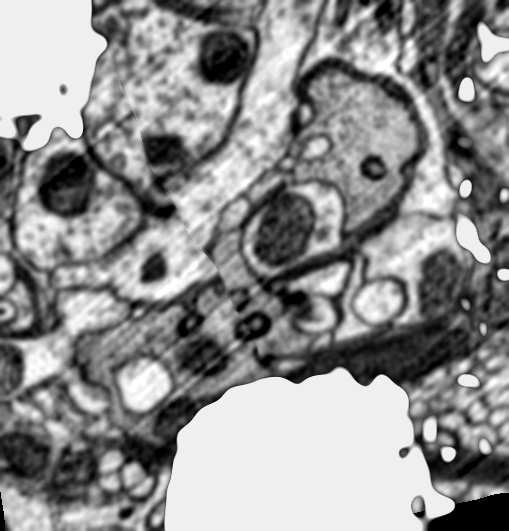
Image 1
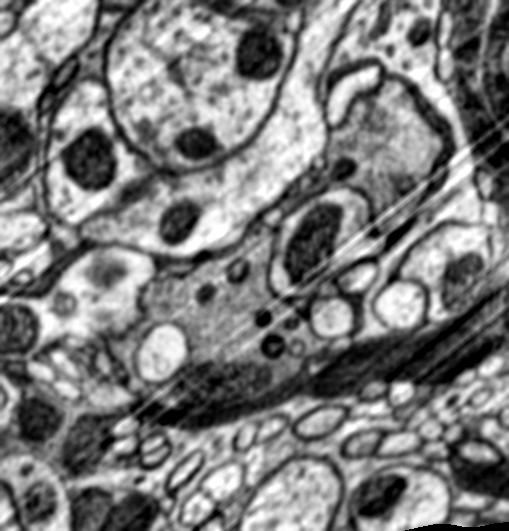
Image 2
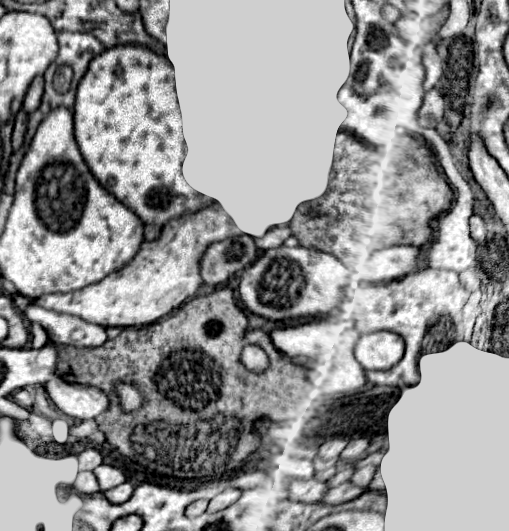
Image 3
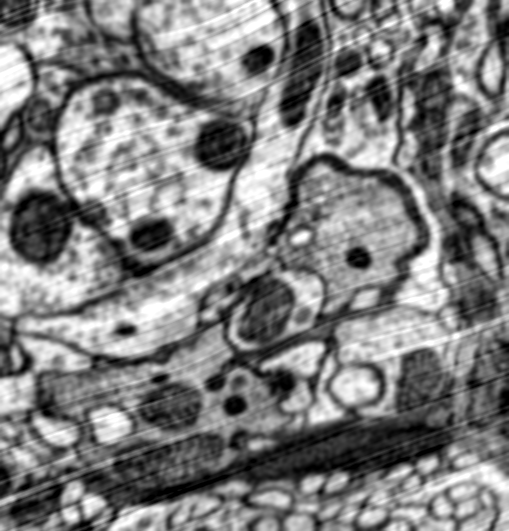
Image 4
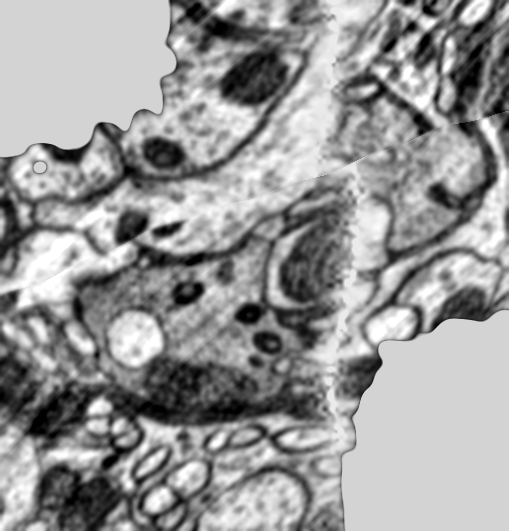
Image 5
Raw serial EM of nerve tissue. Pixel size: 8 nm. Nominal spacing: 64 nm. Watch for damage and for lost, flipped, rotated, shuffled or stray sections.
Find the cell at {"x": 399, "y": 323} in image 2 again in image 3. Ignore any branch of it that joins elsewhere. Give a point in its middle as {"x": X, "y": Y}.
{"x": 378, "y": 351}

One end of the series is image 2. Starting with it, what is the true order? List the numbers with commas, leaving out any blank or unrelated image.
2, 5, 1, 4, 3

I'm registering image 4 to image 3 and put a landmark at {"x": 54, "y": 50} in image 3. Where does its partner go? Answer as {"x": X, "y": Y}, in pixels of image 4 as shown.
{"x": 30, "y": 83}

